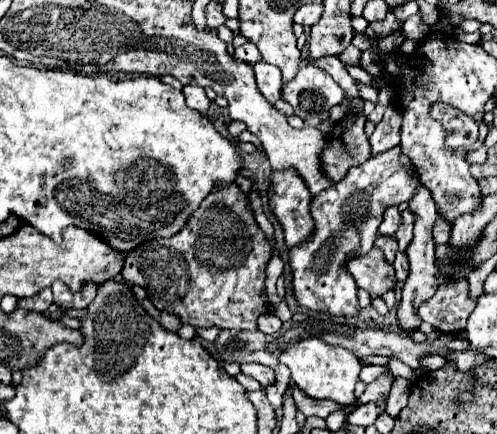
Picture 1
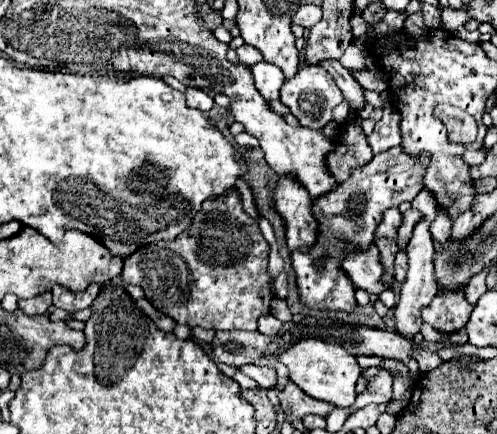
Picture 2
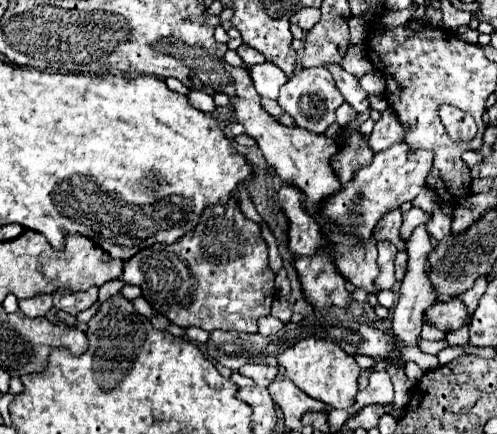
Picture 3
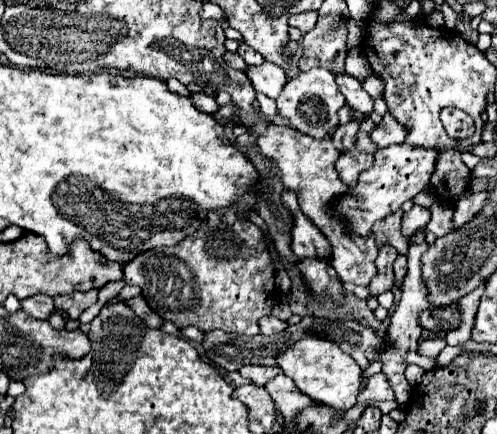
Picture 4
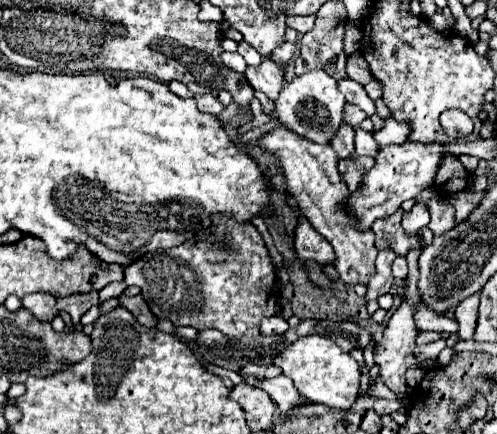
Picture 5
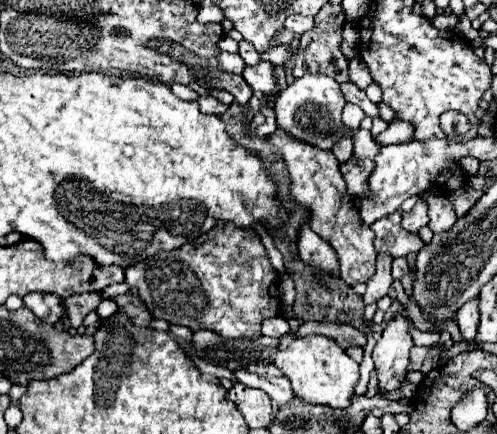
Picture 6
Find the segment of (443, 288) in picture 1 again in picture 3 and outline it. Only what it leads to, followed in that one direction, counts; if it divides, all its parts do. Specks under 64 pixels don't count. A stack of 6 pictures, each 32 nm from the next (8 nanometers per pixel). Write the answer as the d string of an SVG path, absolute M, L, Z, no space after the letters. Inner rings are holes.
M460 298L444 304L432 304L426 310L426 320L444 332L458 330L466 320L466 308Z

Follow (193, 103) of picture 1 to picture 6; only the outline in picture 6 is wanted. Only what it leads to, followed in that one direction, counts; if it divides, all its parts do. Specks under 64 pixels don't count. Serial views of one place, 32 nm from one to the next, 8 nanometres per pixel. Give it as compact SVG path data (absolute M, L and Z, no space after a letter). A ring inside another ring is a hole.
M210 94L200 96L198 104L200 104L200 110L202 110L204 114L216 114L216 116L222 116L222 114L228 110L228 106L224 106L220 100L216 100L216 98L210 96Z

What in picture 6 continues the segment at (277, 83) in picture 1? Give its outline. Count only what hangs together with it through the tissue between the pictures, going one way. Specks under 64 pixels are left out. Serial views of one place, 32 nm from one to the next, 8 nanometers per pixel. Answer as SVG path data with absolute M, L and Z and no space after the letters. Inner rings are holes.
M260 62L256 66L246 66L242 72L242 78L246 80L246 84L254 90L254 92L262 92L268 94L276 88L274 76L272 76L274 68L270 62Z

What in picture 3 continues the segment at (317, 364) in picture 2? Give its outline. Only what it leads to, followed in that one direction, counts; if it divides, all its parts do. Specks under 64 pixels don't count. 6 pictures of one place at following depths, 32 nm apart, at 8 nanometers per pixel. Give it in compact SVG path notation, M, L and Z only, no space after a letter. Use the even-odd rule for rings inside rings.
M302 338L278 356L278 364L284 366L286 376L310 398L320 400L332 408L350 408L354 404L354 398L358 394L360 366L356 364L354 356L346 354L342 348L336 348L336 344L330 340Z

